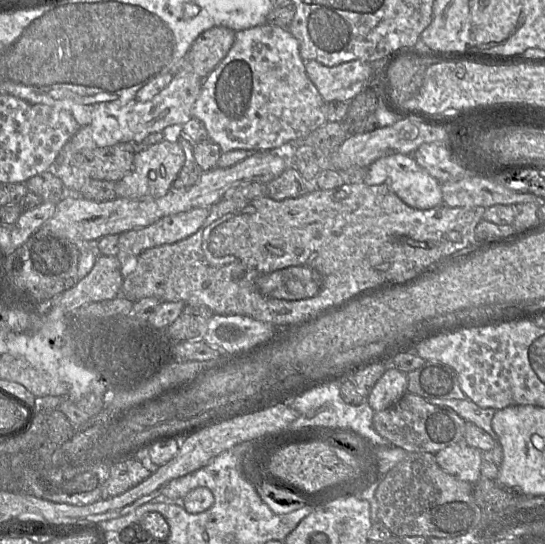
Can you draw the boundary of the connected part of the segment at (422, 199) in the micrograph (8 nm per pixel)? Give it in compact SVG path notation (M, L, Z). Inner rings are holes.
M394 154L374 161L366 168L363 182L367 185L386 184L410 207L426 210L442 204L441 183L422 168L413 155Z

